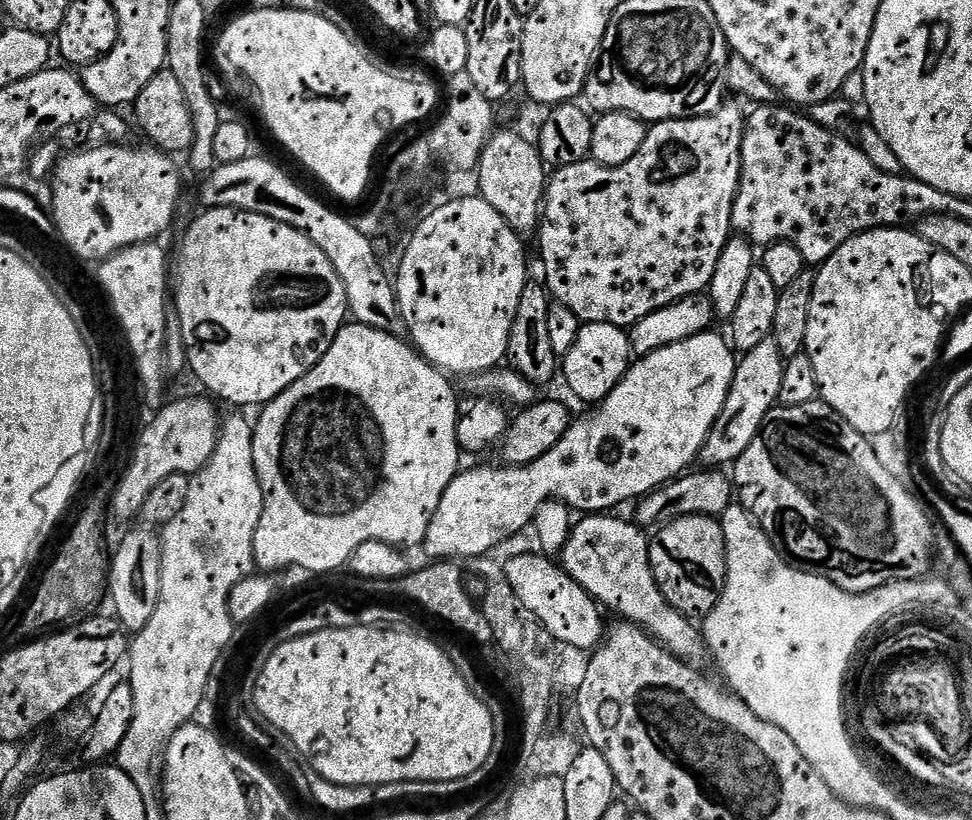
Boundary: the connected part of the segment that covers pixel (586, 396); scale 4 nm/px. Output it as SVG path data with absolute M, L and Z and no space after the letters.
M584 324L581 332L572 340L568 353L562 356L562 376L568 388L580 400L591 406L599 405L618 386L630 367L628 332L613 324Z

